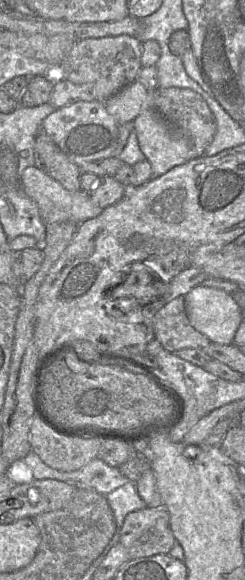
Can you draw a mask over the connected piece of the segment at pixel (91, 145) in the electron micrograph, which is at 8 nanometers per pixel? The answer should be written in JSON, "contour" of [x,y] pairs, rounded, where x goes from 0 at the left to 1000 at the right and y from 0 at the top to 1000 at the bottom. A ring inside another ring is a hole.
{"contour":[[[318,174],[229,188],[192,200],[163,224],[184,228],[278,272],[331,284],[359,278],[429,274],[473,267],[490,216],[437,193],[424,176]]]}

